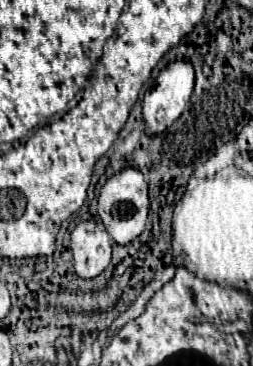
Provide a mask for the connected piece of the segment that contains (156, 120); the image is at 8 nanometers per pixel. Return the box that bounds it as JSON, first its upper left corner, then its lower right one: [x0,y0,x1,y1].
[143,61,195,137]

